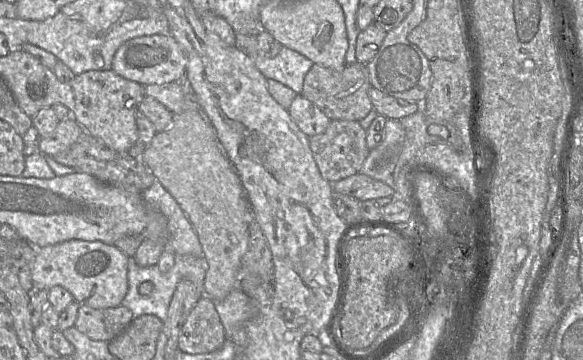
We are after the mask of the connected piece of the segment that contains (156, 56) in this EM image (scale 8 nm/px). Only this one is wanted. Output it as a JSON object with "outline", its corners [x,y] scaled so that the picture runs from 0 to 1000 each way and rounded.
{"outline":[[[268,94],[223,108],[199,142],[192,194],[214,219],[249,236],[312,225],[319,206],[319,164],[309,125],[293,94]]]}

